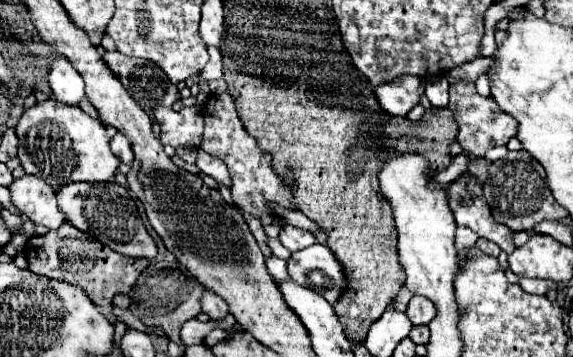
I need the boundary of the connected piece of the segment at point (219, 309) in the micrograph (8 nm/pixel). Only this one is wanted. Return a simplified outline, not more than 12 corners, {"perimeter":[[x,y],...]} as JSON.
{"perimeter":[[202,294],[202,312],[212,320],[228,314],[228,306],[218,294]]}

